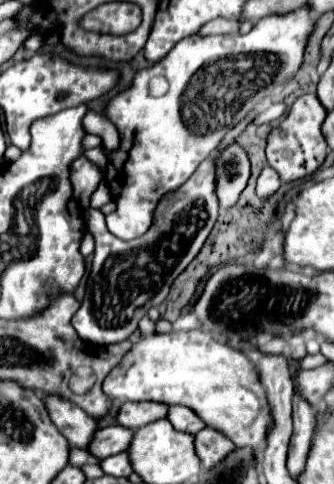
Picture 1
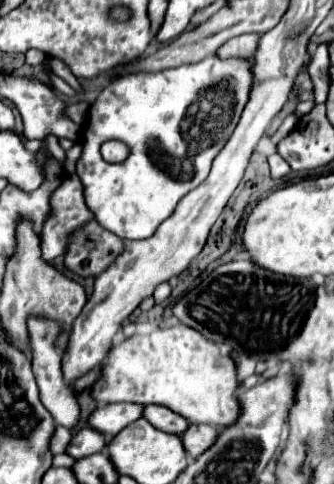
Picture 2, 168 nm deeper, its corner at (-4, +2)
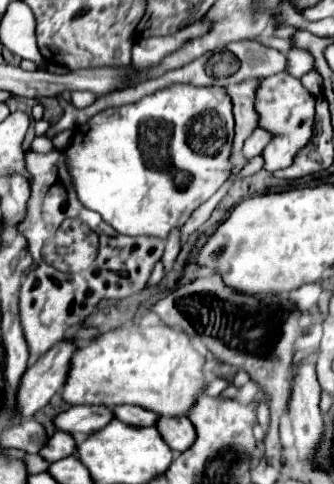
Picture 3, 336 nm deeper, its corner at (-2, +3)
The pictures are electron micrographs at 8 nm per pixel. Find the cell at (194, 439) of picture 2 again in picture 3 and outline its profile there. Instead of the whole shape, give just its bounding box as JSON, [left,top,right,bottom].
[158,416,196,452]

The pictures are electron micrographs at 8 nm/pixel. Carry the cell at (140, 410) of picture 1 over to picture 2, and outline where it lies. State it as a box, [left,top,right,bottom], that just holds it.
[88,403,142,437]

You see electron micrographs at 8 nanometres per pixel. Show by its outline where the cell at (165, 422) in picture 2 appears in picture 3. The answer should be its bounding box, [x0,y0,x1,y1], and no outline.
[114,406,158,426]

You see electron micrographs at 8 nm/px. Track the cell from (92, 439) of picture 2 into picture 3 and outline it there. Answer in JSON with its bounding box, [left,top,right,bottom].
[40,432,76,462]

